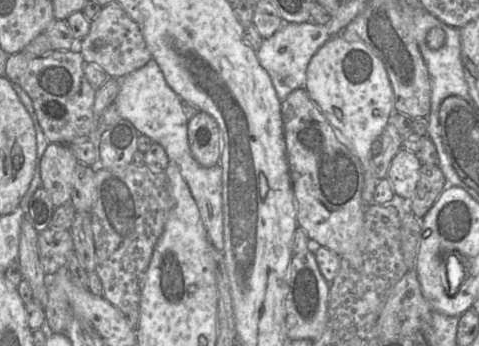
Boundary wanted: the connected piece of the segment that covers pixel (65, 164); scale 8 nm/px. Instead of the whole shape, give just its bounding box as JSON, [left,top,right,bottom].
[41,143,78,207]

